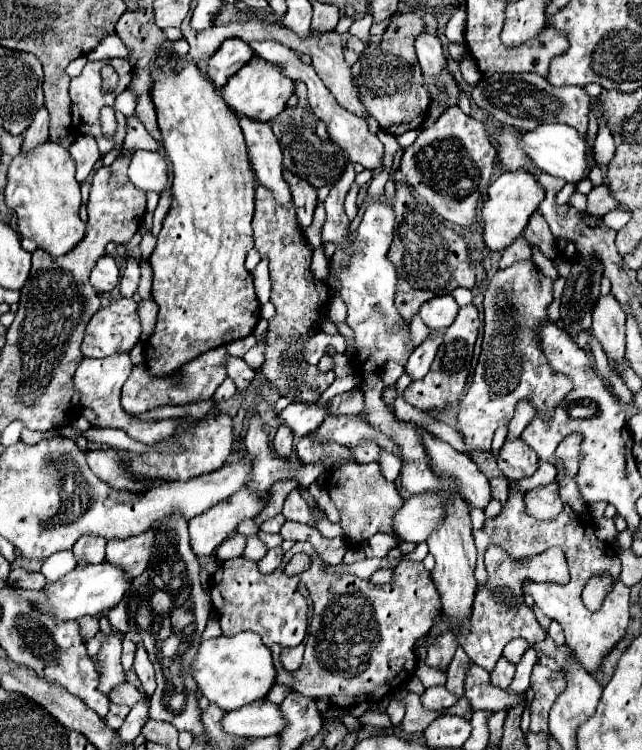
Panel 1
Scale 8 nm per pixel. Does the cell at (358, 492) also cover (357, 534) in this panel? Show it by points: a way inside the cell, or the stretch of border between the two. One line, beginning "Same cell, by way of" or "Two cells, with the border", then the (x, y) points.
Same cell, by way of (356, 513)

